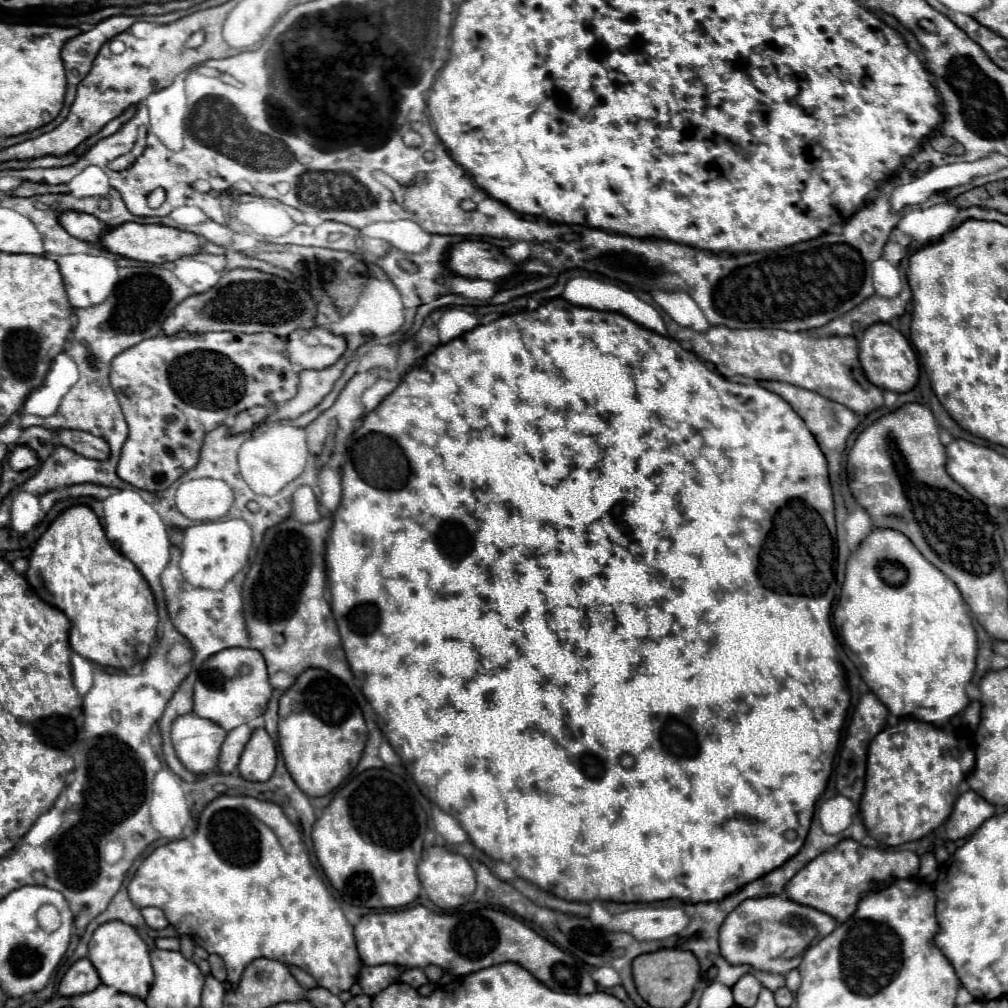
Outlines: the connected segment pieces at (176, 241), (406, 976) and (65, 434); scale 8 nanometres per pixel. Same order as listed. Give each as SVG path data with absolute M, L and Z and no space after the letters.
M124 223L122 227L110 229L102 239L100 245L116 255L144 261L144 263L168 263L176 261L188 255L202 253L202 237L198 237L192 231L182 231L176 227L166 227L166 225L140 225L140 223Z
M406 969L401 974L399 981L412 985L415 989L422 987L424 983L428 983L428 979L426 979L426 975L424 975L422 969Z
M64 429L64 431L58 431L56 433L56 439L60 439L60 443L88 459L98 459L98 461L104 461L108 459L110 455L110 447L108 443L102 439L102 437L94 437L86 431L70 431L70 429Z

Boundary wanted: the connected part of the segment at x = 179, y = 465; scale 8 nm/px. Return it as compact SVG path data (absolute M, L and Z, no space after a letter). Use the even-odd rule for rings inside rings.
M180 331L176 335L158 335L152 339L144 339L142 343L126 349L122 355L114 357L110 363L110 383L122 411L126 415L126 423L130 427L130 435L122 447L118 477L138 489L146 491L164 491L168 489L182 473L194 469L200 461L200 449L204 435L218 425L224 425L228 417L234 417L250 407L268 405L268 403L284 403L290 401L298 391L300 369L290 361L286 351L286 339L274 333L188 333ZM226 359L234 363L234 367L226 367Z

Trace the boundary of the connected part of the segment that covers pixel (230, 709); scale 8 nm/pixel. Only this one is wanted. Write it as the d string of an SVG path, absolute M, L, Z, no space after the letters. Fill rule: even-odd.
M232 647L220 651L218 655L212 655L210 659L206 659L206 663L202 663L198 681L194 685L194 713L230 731L262 715L270 697L272 687L268 683L266 663L260 651Z

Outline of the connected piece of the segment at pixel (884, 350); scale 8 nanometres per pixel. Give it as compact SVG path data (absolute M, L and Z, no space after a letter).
M886 323L868 327L860 341L860 363L870 383L894 393L908 393L918 383L918 359L904 335Z

